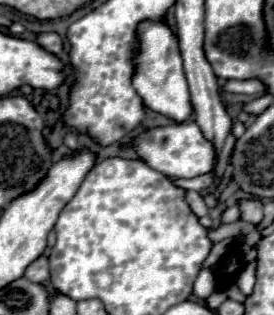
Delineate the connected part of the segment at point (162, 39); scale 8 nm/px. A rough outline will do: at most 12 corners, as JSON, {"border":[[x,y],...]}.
{"border":[[141,22],[133,86],[175,122],[191,112],[177,38]]}

